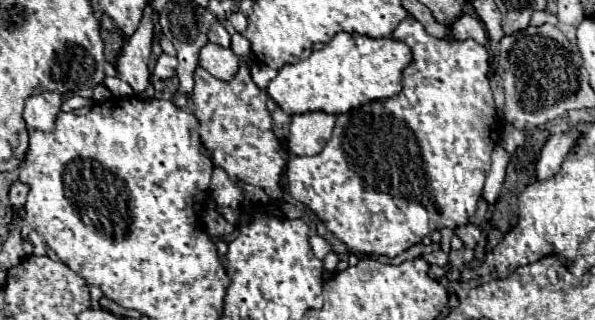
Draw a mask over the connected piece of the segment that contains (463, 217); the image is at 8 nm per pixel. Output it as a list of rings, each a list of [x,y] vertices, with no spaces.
[[[407,16],[397,26],[393,38],[413,50],[413,62],[403,70],[401,92],[389,100],[371,102],[371,110],[337,114],[335,134],[327,146],[315,156],[293,156],[287,164],[289,194],[313,210],[351,254],[395,258],[403,250],[419,244],[433,230],[465,226],[475,214],[491,168],[491,152],[501,134],[501,126],[495,122],[495,102],[487,78],[491,54],[485,46],[465,40],[457,42],[457,50],[453,50],[453,40],[429,36],[413,16]]]

